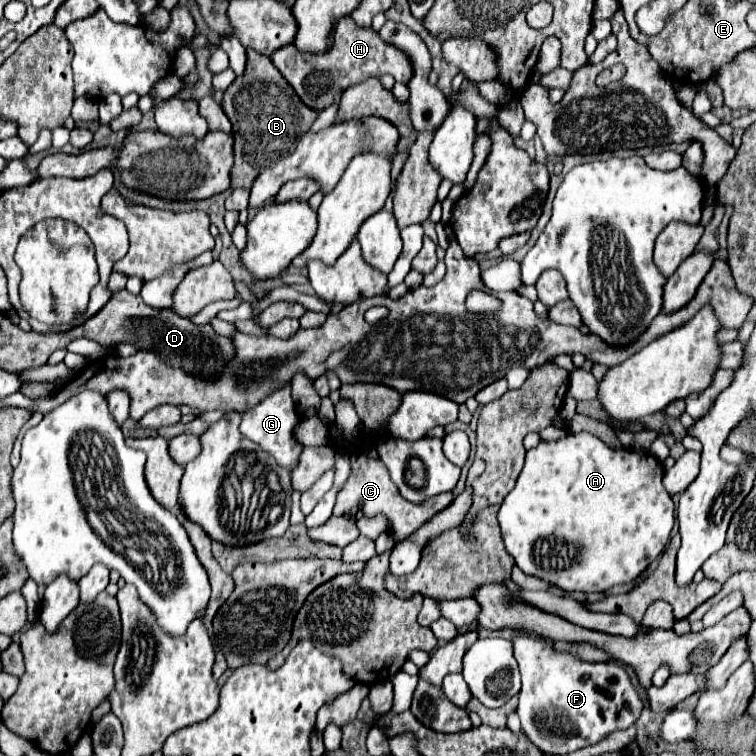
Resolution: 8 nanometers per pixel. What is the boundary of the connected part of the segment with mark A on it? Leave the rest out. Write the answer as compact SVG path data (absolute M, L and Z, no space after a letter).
M581 432L581 434L567 434L563 436L561 440L557 442L539 442L535 448L531 448L525 456L525 466L517 478L517 484L515 488L505 496L501 508L499 508L499 514L497 514L497 520L499 520L499 526L501 526L501 536L503 536L503 542L505 542L505 548L507 552L515 558L515 564L527 574L527 576L535 576L543 582L549 582L549 584L555 584L563 590L579 590L579 592L603 592L603 590L609 590L617 584L625 584L625 582L631 582L635 580L665 548L667 540L669 540L669 534L671 534L671 528L673 528L673 500L671 500L671 494L663 488L661 480L663 480L663 464L649 456L649 454L641 454L634 450L628 450L626 448L619 448L618 450L609 448L603 440L595 438L593 434L587 434L587 432Z

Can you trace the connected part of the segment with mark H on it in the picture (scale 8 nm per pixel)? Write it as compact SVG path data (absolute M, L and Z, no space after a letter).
M349 16L337 22L333 30L333 44L325 54L303 54L295 46L285 46L277 50L271 56L271 60L285 76L285 80L293 86L301 102L305 102L305 106L317 112L329 108L337 92L345 92L345 88L363 82L371 76L379 78L383 74L391 74L397 82L403 84L407 84L413 76L413 66L409 62L409 56L403 50L383 42L379 34L373 32L371 28L359 28Z

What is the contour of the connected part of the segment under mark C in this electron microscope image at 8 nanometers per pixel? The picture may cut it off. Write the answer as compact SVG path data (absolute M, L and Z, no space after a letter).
M355 452L355 454L351 454L351 478L347 480L345 488L337 494L333 516L365 514L365 516L371 518L371 516L383 514L393 524L393 538L399 542L399 540L409 538L413 532L417 532L419 526L423 526L425 522L429 522L429 518L433 518L441 510L445 510L451 502L453 502L451 492L439 494L439 496L435 496L435 498L431 498L431 500L427 500L425 504L419 504L419 506L407 502L399 494L397 486L391 482L387 466L381 460L373 460L373 458L367 458L363 452Z

